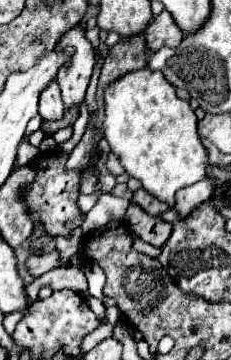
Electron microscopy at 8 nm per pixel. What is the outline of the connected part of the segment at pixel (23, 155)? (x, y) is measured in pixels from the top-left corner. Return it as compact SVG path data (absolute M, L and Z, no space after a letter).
M22 141L20 149L18 149L18 159L16 159L16 167L22 167L22 165L26 165L26 163L34 161L34 159L36 159L36 155L38 155L38 149L36 149L36 147L32 147L30 143Z

